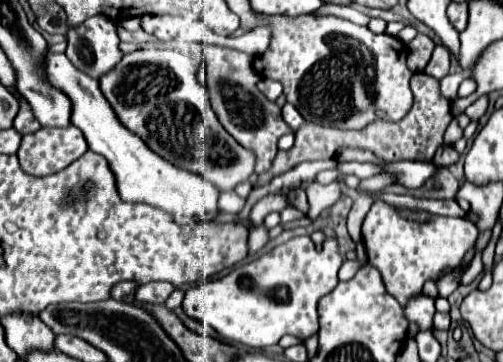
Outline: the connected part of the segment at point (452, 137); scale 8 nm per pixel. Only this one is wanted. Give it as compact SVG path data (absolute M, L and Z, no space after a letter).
M453 119L451 121L451 125L447 127L447 131L445 131L445 145L451 145L451 143L455 143L457 139L461 139L463 137L463 129L457 125L457 121Z

